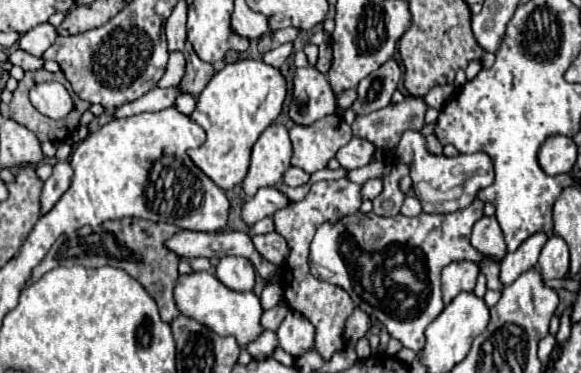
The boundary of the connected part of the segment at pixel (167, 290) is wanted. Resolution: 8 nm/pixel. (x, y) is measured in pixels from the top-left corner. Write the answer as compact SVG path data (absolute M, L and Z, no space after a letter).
M122 218L122 220L106 220L104 224L100 224L100 226L96 226L96 228L92 228L92 226L84 226L84 228L80 228L80 230L76 230L76 232L72 232L72 234L68 234L68 236L60 236L54 244L52 244L52 248L48 250L48 254L46 254L46 258L32 270L32 280L28 282L28 284L32 284L32 282L36 282L40 276L44 276L48 270L52 270L52 268L58 268L58 266L74 266L74 264L80 264L80 266L86 266L86 268L100 268L100 266L114 266L114 268L120 268L120 270L124 270L128 276L132 276L136 282L140 282L144 288L146 288L146 292L154 298L154 302L158 304L158 310L160 310L160 316L162 316L162 320L164 322L172 322L176 316L180 316L180 312L178 312L178 308L176 308L176 304L174 304L174 298L172 298L172 290L174 290L174 284L176 284L176 280L178 280L178 262L180 262L180 258L176 256L176 254L172 254L170 250L166 250L166 246L164 246L164 242L166 242L166 238L170 238L170 236L174 236L178 232L178 228L174 226L174 224L164 224L164 222L152 222L152 220L140 220L140 218Z

